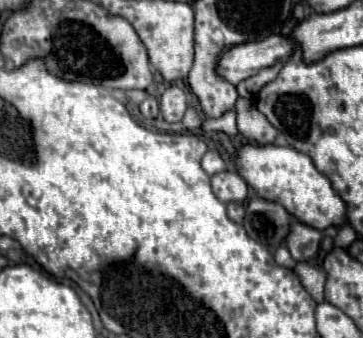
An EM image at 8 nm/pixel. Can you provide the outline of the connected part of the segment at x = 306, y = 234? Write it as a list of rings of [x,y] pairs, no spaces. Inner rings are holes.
[[[297,219],[291,221],[291,233],[287,235],[287,247],[289,253],[295,261],[309,261],[317,251],[319,251],[319,243],[323,237],[335,237],[338,229],[336,227],[329,227],[323,231],[317,231],[309,225],[299,223]]]

